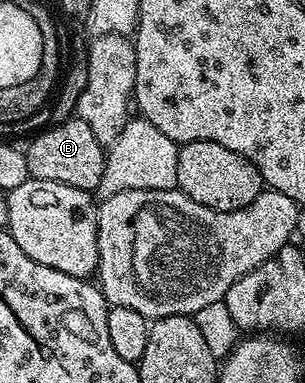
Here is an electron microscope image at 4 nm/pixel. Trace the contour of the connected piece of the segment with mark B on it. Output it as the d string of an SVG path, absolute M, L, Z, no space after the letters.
M72 118L60 124L51 124L31 145L26 145L25 151L30 179L61 182L90 193L98 189L103 173L105 145L97 142L93 130L89 130L89 122Z

